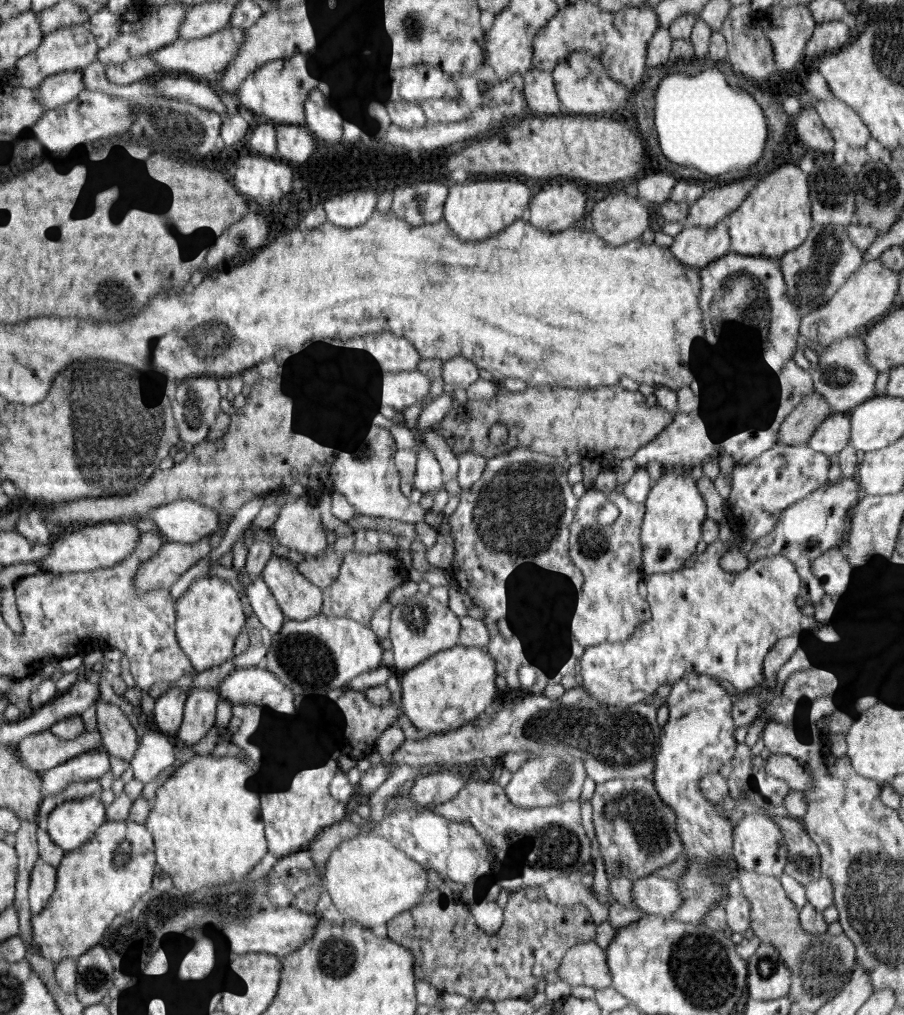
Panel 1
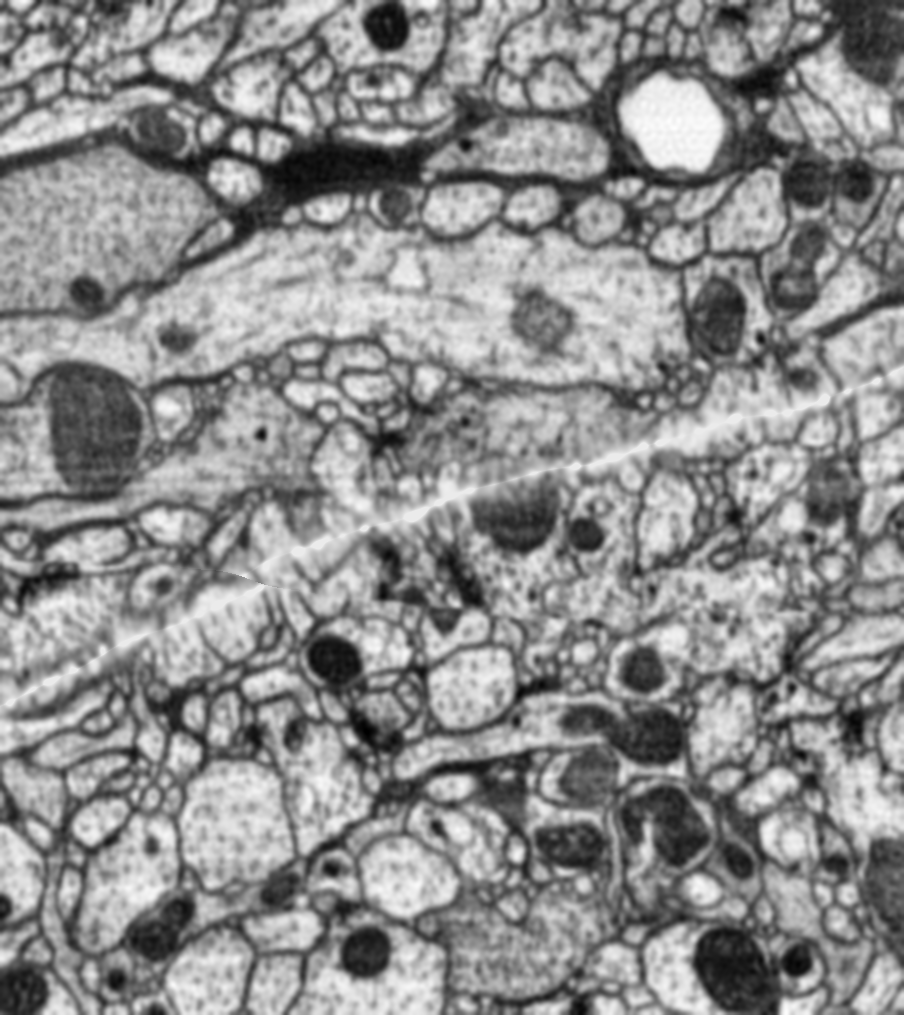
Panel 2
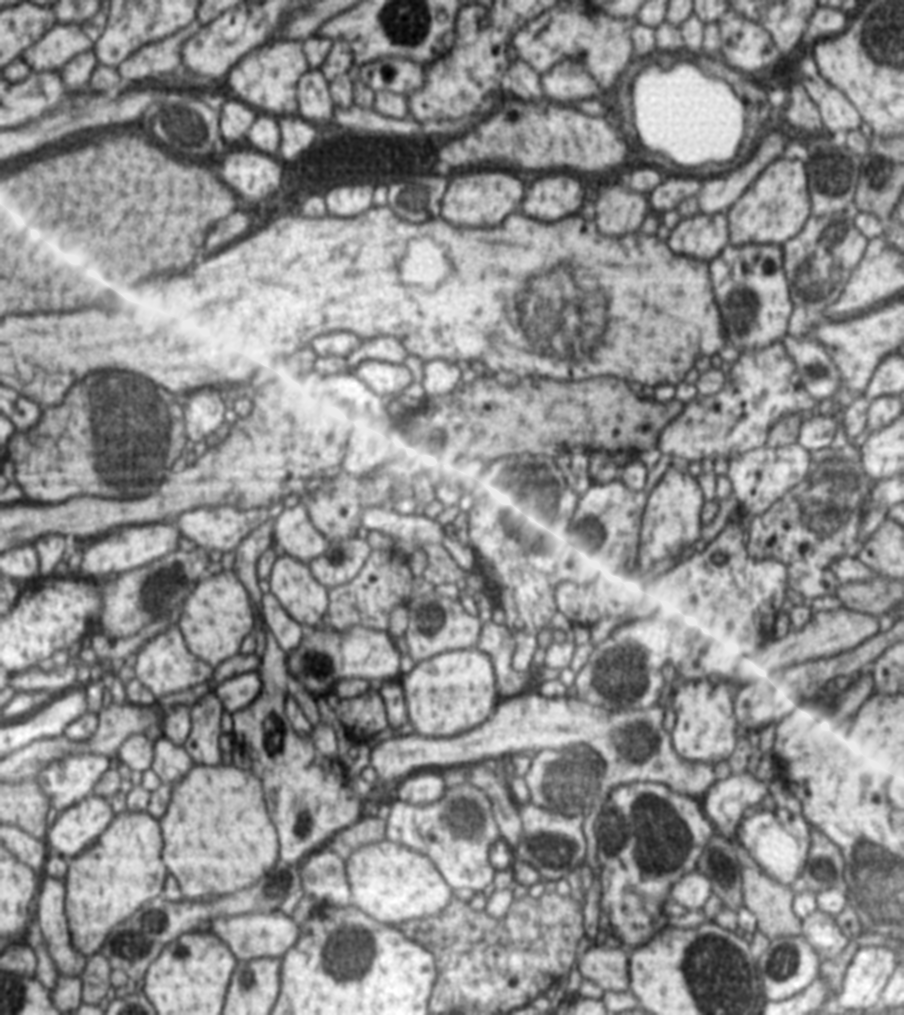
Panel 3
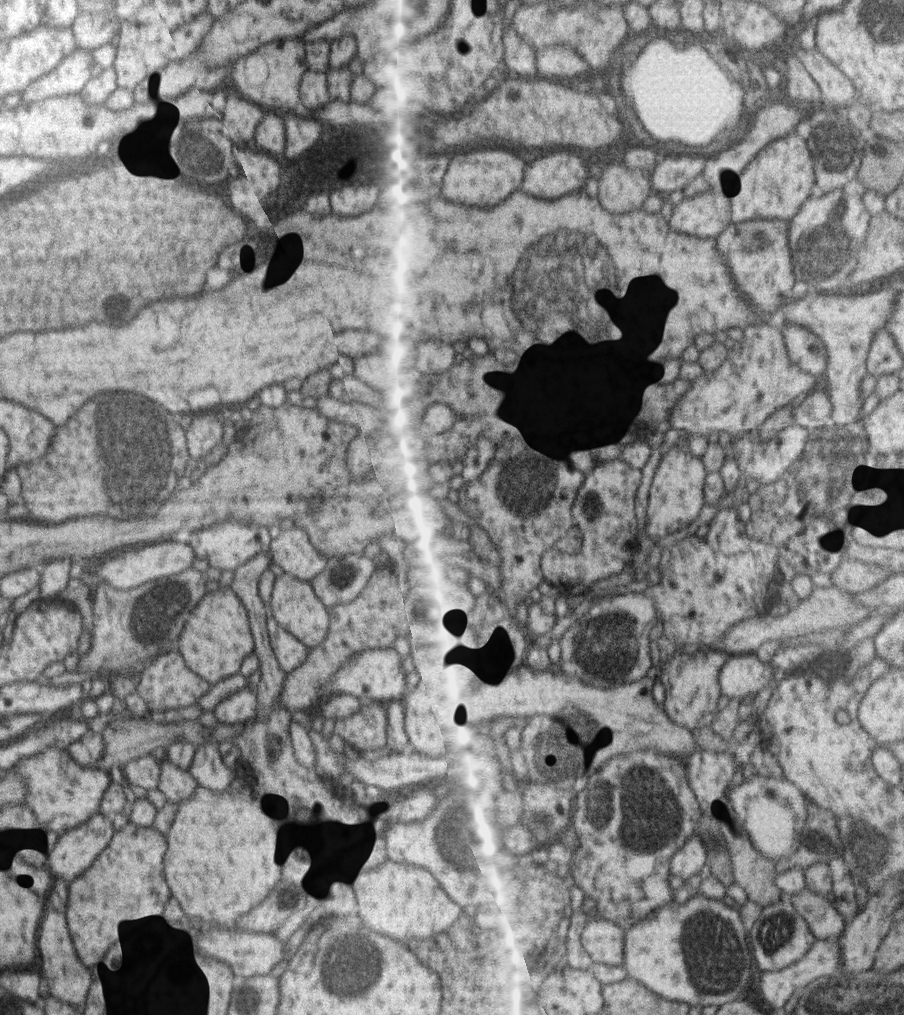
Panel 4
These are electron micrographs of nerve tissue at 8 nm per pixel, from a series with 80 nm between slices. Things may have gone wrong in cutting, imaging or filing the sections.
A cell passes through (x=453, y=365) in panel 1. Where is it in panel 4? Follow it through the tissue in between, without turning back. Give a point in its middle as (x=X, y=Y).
(x=435, y=356)

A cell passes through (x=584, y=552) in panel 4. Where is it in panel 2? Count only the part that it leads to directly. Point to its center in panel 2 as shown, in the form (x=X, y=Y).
(x=604, y=546)

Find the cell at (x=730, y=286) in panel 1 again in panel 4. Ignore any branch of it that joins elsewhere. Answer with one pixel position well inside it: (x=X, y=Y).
(x=757, y=251)

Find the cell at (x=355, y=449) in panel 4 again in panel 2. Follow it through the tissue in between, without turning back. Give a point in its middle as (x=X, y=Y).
(x=342, y=464)

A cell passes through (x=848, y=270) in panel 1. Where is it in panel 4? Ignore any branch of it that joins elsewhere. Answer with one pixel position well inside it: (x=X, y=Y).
(x=825, y=239)

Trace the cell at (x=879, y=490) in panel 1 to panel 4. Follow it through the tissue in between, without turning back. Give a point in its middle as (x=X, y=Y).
(x=898, y=420)

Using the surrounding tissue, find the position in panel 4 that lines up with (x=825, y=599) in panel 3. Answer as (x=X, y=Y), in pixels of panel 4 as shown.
(x=825, y=579)

